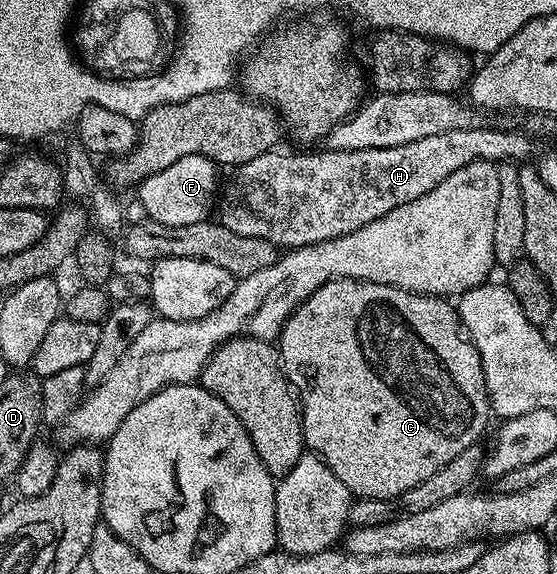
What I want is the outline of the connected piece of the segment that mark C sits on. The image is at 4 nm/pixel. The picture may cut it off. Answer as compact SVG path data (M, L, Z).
M333 278L322 284L311 296L297 306L290 317L284 321L278 339L278 353L284 377L289 386L298 395L300 408L300 427L304 429L304 445L311 453L317 454L346 484L346 488L356 498L390 498L395 500L402 492L414 488L414 484L422 484L422 480L434 476L438 468L450 464L458 452L466 452L466 448L477 445L481 440L480 433L488 426L490 407L488 389L484 383L482 360L474 348L474 344L462 329L457 307L451 301L434 294L412 294L408 290L400 290L396 286L359 282L353 278Z

